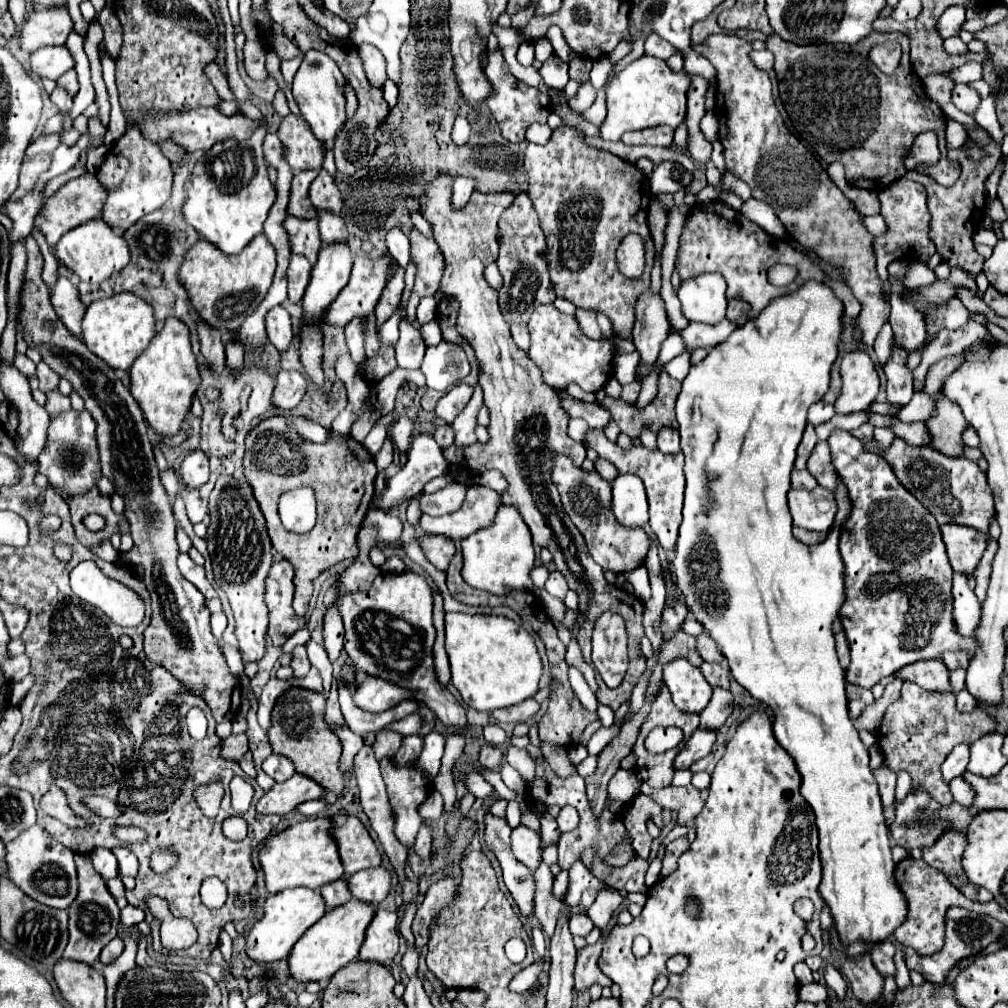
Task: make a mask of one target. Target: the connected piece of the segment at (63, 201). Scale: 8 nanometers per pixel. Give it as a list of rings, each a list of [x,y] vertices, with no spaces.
[[[87,172],[75,180],[69,180],[67,184],[63,184],[55,196],[51,196],[43,208],[43,212],[35,218],[35,224],[39,226],[39,230],[43,232],[43,236],[47,238],[49,246],[55,246],[61,236],[69,230],[73,230],[75,226],[91,220],[91,218],[97,218],[103,214],[103,204],[107,200],[107,188],[97,180],[95,174]]]

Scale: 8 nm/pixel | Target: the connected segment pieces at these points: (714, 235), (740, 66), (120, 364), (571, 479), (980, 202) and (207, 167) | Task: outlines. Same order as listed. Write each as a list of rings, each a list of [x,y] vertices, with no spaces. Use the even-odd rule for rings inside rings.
[[[719,200],[695,204],[695,208],[689,210],[679,240],[675,268],[683,282],[687,280],[687,276],[699,276],[703,272],[721,274],[727,282],[727,298],[739,298],[749,302],[755,314],[759,314],[773,298],[795,290],[805,280],[825,280],[825,274],[819,270],[819,266],[811,262],[809,256],[793,250],[785,240],[765,234],[745,214],[735,214],[735,210],[729,204]],[[775,264],[797,268],[795,282],[791,282],[789,286],[773,286],[767,278],[767,272]]]
[[[721,32],[707,36],[693,48],[709,58],[717,70],[715,116],[719,120],[719,142],[725,148],[727,170],[749,184],[755,200],[773,204],[771,208],[793,240],[829,262],[843,262],[847,266],[847,284],[863,306],[857,328],[863,332],[861,340],[873,346],[889,316],[889,306],[881,300],[879,276],[875,274],[875,238],[863,226],[865,216],[833,184],[817,158],[785,128],[771,96],[767,72],[755,68],[747,56],[751,50],[747,40]]]
[[[121,292],[91,302],[83,318],[83,342],[93,354],[103,358],[115,370],[129,370],[139,354],[149,348],[155,334],[157,330],[151,304],[131,292]]]
[[[555,454],[551,468],[551,482],[557,486],[563,508],[571,516],[571,522],[583,534],[589,546],[589,554],[603,570],[627,572],[641,566],[649,550],[649,538],[643,528],[629,528],[617,522],[611,510],[611,484],[607,480],[603,480],[597,472],[585,472],[577,468],[567,456]]]
[[[967,136],[967,142],[957,148],[957,150],[949,150],[949,158],[951,160],[959,160],[963,164],[963,172],[959,176],[959,180],[951,186],[939,186],[933,178],[923,176],[923,174],[911,174],[913,180],[921,182],[927,188],[927,198],[929,198],[929,212],[931,212],[931,238],[937,246],[937,252],[941,256],[945,256],[945,262],[949,262],[951,266],[963,266],[963,270],[967,270],[973,278],[977,276],[977,272],[983,268],[983,256],[979,256],[975,252],[971,234],[975,232],[975,224],[979,222],[983,208],[985,208],[985,180],[991,174],[991,170],[995,168],[997,160],[1001,156],[1001,144],[995,138],[989,138],[989,144],[979,144],[977,140],[973,140],[971,136]],[[971,148],[981,148],[985,152],[985,156],[981,160],[973,160],[969,158],[969,150]]]
[[[259,128],[243,142],[223,140],[201,156],[191,172],[183,216],[205,240],[225,254],[239,254],[259,232],[263,232],[263,222],[275,202],[275,186],[269,182],[263,158],[265,134],[267,130]]]

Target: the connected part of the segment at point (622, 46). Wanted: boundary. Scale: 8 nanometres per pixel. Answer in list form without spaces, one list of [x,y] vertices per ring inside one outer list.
[[[620,42],[616,48],[608,54],[608,59],[612,63],[616,63],[617,61],[624,58],[627,54],[629,54],[632,50],[632,44],[629,44],[627,42]]]

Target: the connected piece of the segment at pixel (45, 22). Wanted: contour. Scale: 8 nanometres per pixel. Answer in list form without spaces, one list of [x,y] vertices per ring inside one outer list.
[[[51,6],[31,12],[21,28],[21,48],[35,52],[43,46],[61,46],[73,30],[73,20],[65,6]]]

